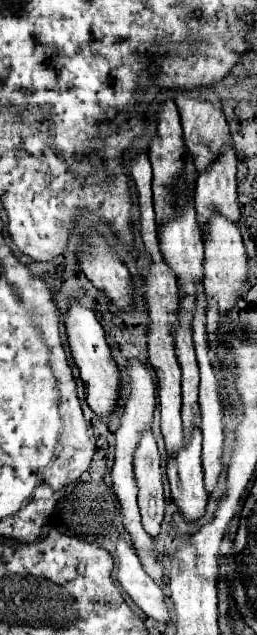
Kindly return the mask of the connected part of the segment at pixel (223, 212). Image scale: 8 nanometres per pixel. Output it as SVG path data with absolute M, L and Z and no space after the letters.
M226 148L222 156L196 178L194 206L198 208L198 224L206 224L210 208L220 216L240 222L240 204L236 198L236 156L232 148Z

